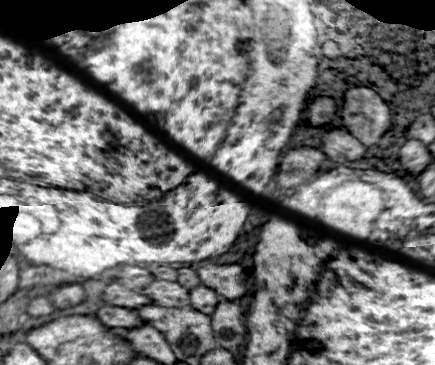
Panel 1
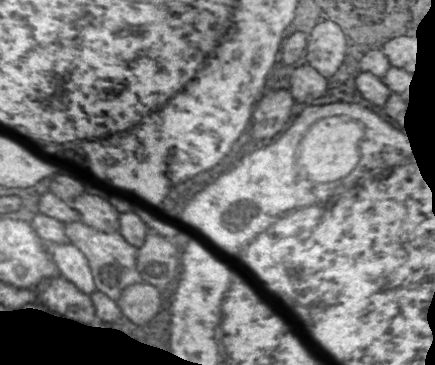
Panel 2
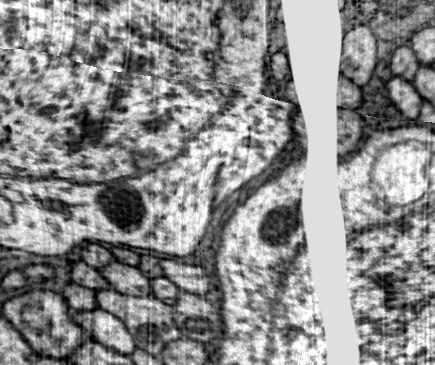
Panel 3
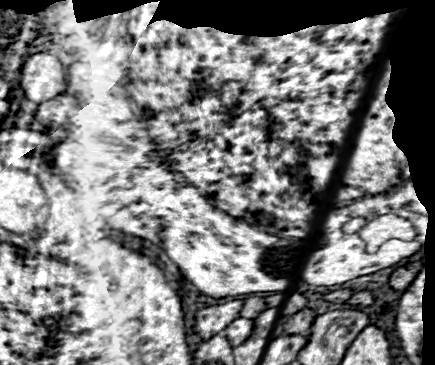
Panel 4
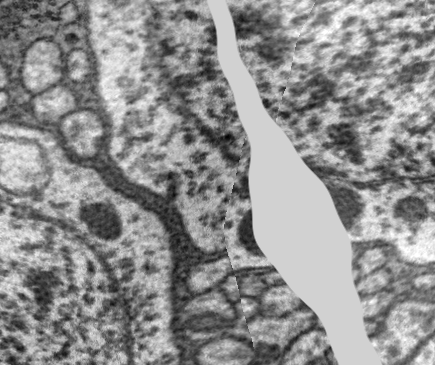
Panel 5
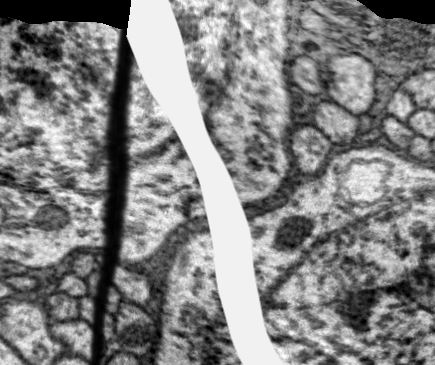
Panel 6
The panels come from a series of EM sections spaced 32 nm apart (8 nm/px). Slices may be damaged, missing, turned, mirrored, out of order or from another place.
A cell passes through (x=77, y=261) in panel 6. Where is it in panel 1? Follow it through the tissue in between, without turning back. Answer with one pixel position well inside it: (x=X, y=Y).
(x=135, y=278)

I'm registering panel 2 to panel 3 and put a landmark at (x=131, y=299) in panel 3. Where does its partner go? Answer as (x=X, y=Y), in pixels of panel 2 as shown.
(x=95, y=233)

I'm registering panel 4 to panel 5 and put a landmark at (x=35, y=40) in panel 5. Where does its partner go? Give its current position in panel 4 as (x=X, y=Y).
(x=33, y=53)

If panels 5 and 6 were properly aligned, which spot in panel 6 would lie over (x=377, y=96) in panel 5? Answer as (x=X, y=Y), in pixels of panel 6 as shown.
(x=66, y=109)

